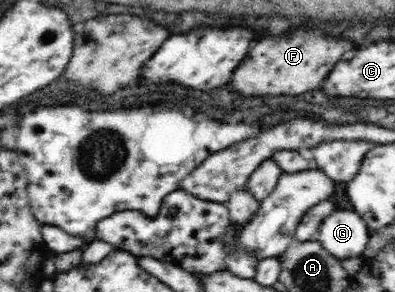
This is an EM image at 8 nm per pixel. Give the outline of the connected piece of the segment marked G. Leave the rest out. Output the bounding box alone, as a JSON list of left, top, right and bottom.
[317,209,370,258]

